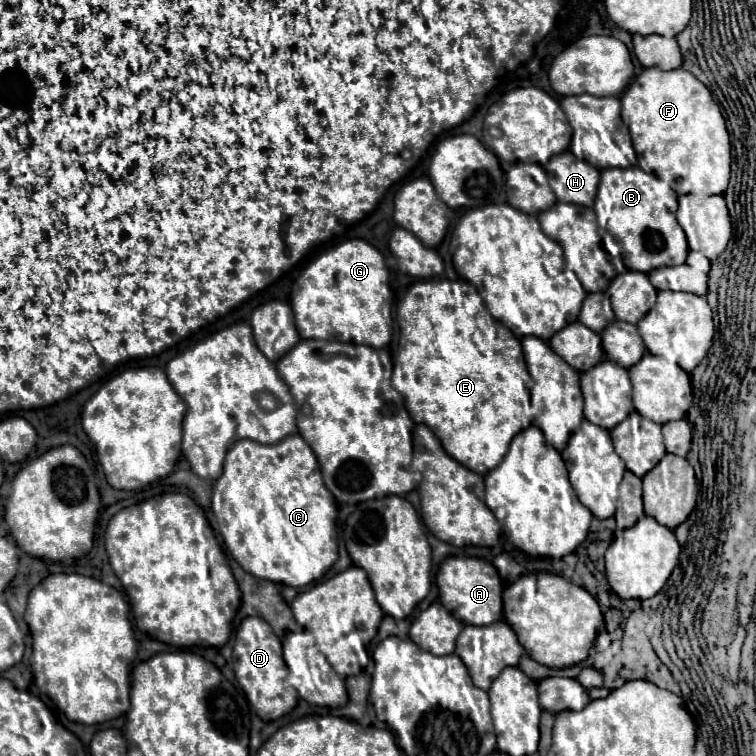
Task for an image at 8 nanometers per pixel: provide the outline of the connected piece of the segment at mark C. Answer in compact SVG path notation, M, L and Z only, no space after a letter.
M288 435L280 443L262 445L252 439L236 441L224 461L224 471L214 483L212 511L220 525L222 539L240 567L260 579L304 587L318 581L338 559L336 555L337 505L328 493L316 455L300 435Z

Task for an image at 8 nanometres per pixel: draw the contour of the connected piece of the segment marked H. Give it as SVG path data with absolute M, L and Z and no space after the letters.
M564 151L552 157L544 169L558 201L584 207L594 205L596 189L600 183L600 171L594 165L576 159L570 151Z

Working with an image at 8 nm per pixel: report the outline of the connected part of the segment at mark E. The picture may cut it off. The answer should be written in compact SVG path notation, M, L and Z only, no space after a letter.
M458 279L458 281L418 281L414 283L406 297L402 299L402 303L398 305L398 327L400 327L400 347L398 347L398 353L394 357L393 375L391 378L391 384L394 389L398 389L406 401L406 407L408 407L408 413L412 415L412 419L416 423L424 423L428 425L436 437L440 437L446 453L450 457L454 457L456 461L460 461L464 467L476 471L476 473L486 473L490 469L494 469L502 459L504 459L504 453L508 451L508 445L512 441L512 437L520 431L524 431L526 427L530 427L532 419L528 417L528 413L524 411L524 405L530 405L530 391L528 391L528 385L526 381L532 381L532 377L528 377L528 369L524 365L524 353L522 353L522 345L520 341L512 335L512 331L508 327L504 327L502 323L498 323L490 313L488 309L484 307L484 301L482 297L478 295L476 287L464 279Z

